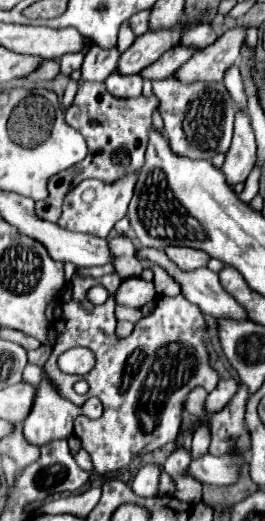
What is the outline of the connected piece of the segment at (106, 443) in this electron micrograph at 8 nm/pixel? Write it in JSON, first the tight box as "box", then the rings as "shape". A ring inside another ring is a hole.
{"box":[44,271,218,474],"shape":[[[115,271],[112,274],[104,275],[100,278],[90,278],[90,276],[78,276],[74,274],[70,280],[72,286],[72,298],[70,302],[62,304],[62,314],[56,322],[56,330],[60,332],[60,336],[56,336],[56,344],[52,346],[52,354],[44,366],[48,378],[56,384],[56,388],[60,390],[62,396],[66,396],[68,400],[72,400],[74,404],[82,406],[88,398],[96,396],[100,398],[104,412],[100,418],[90,420],[86,416],[78,416],[76,424],[74,424],[74,436],[82,442],[82,448],[90,454],[94,470],[98,474],[106,474],[106,472],[114,472],[120,470],[124,466],[130,464],[130,460],[142,452],[152,452],[158,446],[164,446],[166,442],[174,442],[178,436],[178,428],[182,422],[182,404],[186,400],[186,394],[194,388],[194,386],[204,386],[206,392],[212,392],[218,384],[218,374],[216,370],[208,364],[208,352],[202,346],[202,334],[206,334],[206,322],[202,318],[202,312],[196,304],[190,304],[182,294],[174,296],[174,298],[160,298],[156,302],[156,308],[152,310],[152,314],[144,316],[144,320],[140,320],[136,324],[136,330],[130,334],[130,338],[126,340],[116,340],[114,322],[116,302],[113,296],[110,296],[102,306],[94,306],[86,300],[86,290],[102,284],[108,292],[113,295],[121,284],[121,279]],[[74,346],[84,346],[84,348],[92,348],[94,356],[96,356],[96,364],[94,368],[84,374],[84,376],[70,376],[64,374],[56,360],[62,352],[74,348]],[[78,380],[86,380],[90,384],[88,394],[80,396],[74,392],[74,382]]]}

